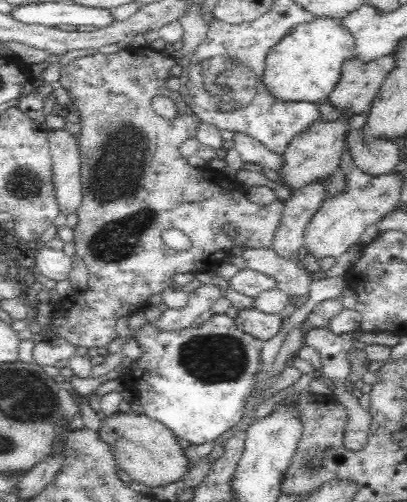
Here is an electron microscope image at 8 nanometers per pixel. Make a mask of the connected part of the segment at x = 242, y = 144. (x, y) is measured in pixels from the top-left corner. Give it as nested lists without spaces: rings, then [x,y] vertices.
[[[233,130],[233,142],[235,150],[239,153],[241,161],[245,163],[255,163],[263,167],[273,169],[273,172],[282,166],[282,158],[266,150],[261,142],[247,135],[246,133]]]

